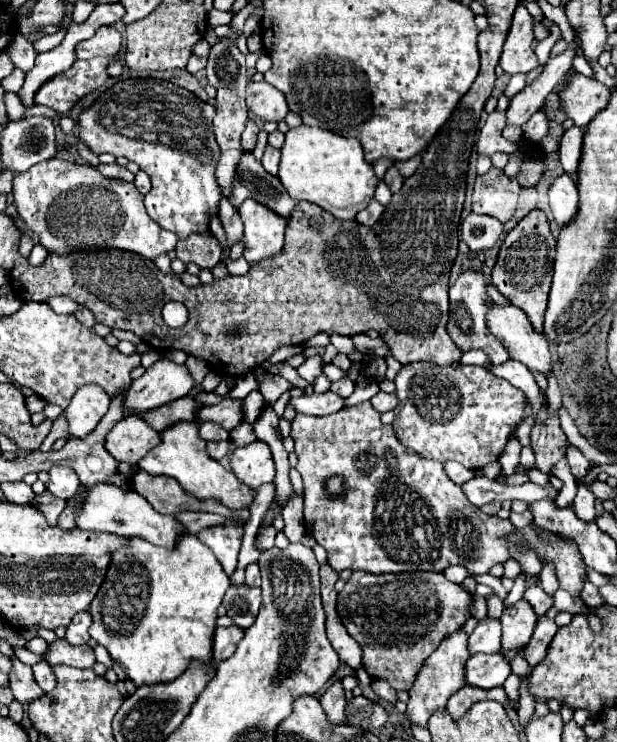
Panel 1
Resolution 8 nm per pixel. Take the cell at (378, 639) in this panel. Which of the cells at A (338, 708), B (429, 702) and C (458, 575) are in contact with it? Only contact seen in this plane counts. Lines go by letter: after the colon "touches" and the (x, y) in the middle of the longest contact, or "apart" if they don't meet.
A: apart
B: touches (430, 654)
C: touches (450, 580)

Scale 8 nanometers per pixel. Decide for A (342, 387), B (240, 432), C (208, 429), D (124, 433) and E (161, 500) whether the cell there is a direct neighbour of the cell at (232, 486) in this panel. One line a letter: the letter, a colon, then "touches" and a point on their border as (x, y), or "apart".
A: apart
B: apart
C: touches (199, 433)
D: touches (150, 450)
E: touches (185, 490)

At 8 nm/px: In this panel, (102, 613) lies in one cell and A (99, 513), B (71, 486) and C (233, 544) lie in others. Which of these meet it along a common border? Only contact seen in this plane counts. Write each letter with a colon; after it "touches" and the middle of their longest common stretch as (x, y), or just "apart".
A: touches (155, 544)
B: apart
C: touches (214, 555)

